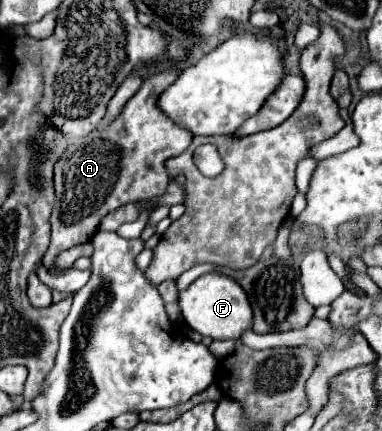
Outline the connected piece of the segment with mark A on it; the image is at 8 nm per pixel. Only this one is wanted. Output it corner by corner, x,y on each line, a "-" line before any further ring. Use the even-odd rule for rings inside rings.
160,76
144,78
140,90
128,100
122,114
112,124
102,130
92,130
86,138
74,140
58,160
54,168
56,202
50,216
52,240
42,260
46,270
56,270
56,256
60,252
88,242
108,212
128,202
158,198
166,192
170,176
164,162
182,154
194,134
174,124
158,108
160,92

